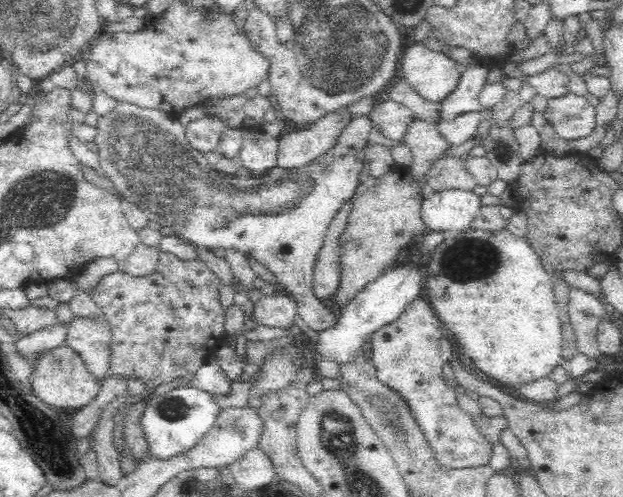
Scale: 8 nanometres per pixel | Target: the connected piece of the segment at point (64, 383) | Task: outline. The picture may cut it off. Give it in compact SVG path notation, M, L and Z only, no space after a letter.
M64 345L46 352L32 366L30 385L36 397L56 409L84 408L102 389L102 381L89 370L86 362L72 348Z

